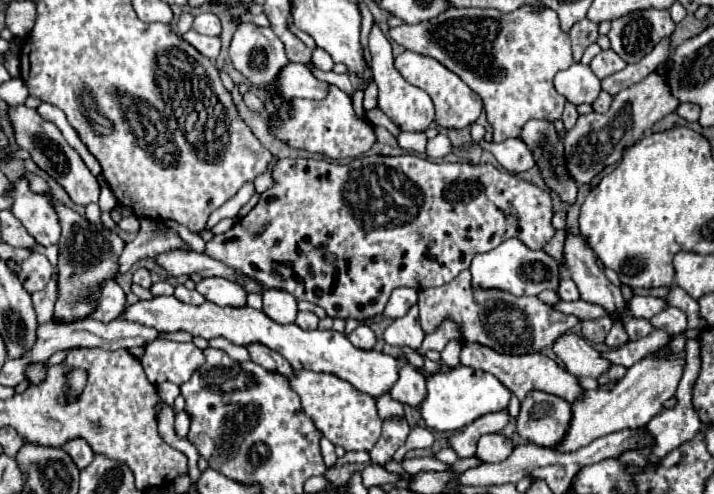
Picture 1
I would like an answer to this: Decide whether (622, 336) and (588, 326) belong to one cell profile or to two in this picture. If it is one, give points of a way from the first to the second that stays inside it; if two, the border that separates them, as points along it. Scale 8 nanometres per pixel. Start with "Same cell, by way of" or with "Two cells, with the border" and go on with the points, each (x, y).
Two cells, with the border (603, 347), (605, 343), (605, 338), (607, 337), (607, 334), (609, 334), (609, 332), (611, 331), (614, 321)

